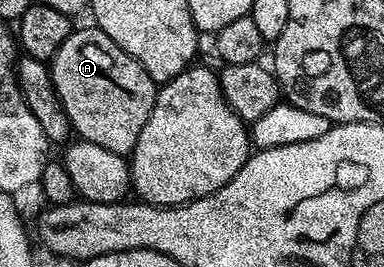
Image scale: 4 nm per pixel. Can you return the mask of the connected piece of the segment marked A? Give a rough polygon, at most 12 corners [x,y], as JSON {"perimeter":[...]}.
{"perimeter":[[74,28],[51,62],[72,132],[132,154],[158,82]]}

